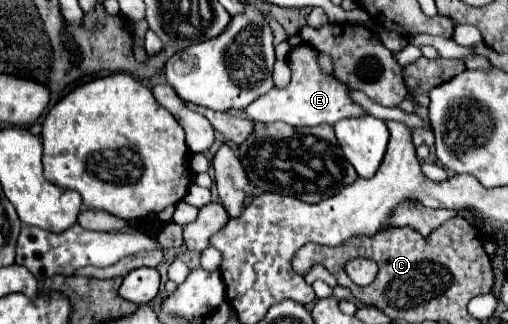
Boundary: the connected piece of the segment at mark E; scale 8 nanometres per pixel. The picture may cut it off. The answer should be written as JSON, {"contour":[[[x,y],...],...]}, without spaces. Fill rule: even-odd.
{"contour":[[[301,44],[293,48],[287,56],[287,64],[291,68],[291,82],[285,88],[271,88],[265,96],[257,98],[247,108],[243,108],[243,114],[245,114],[243,120],[251,124],[257,124],[257,122],[269,124],[269,122],[281,120],[289,126],[319,126],[319,124],[333,126],[335,122],[343,118],[357,118],[365,114],[365,110],[349,98],[345,84],[341,84],[339,80],[331,76],[325,76],[319,70],[315,50],[311,46]]]}

